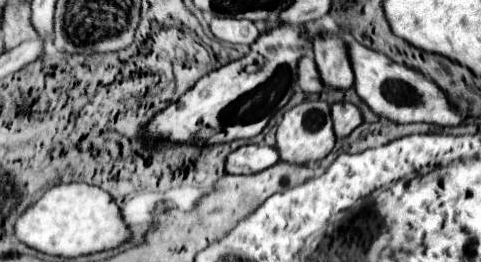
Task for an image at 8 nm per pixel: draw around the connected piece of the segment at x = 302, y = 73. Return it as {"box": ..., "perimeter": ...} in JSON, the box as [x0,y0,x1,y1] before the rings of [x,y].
{"box":[297,55,323,93],"perimeter":[[[305,55],[297,61],[297,87],[303,93],[323,91],[323,83],[319,81],[319,73],[315,69],[315,63],[311,61],[311,55]]]}

